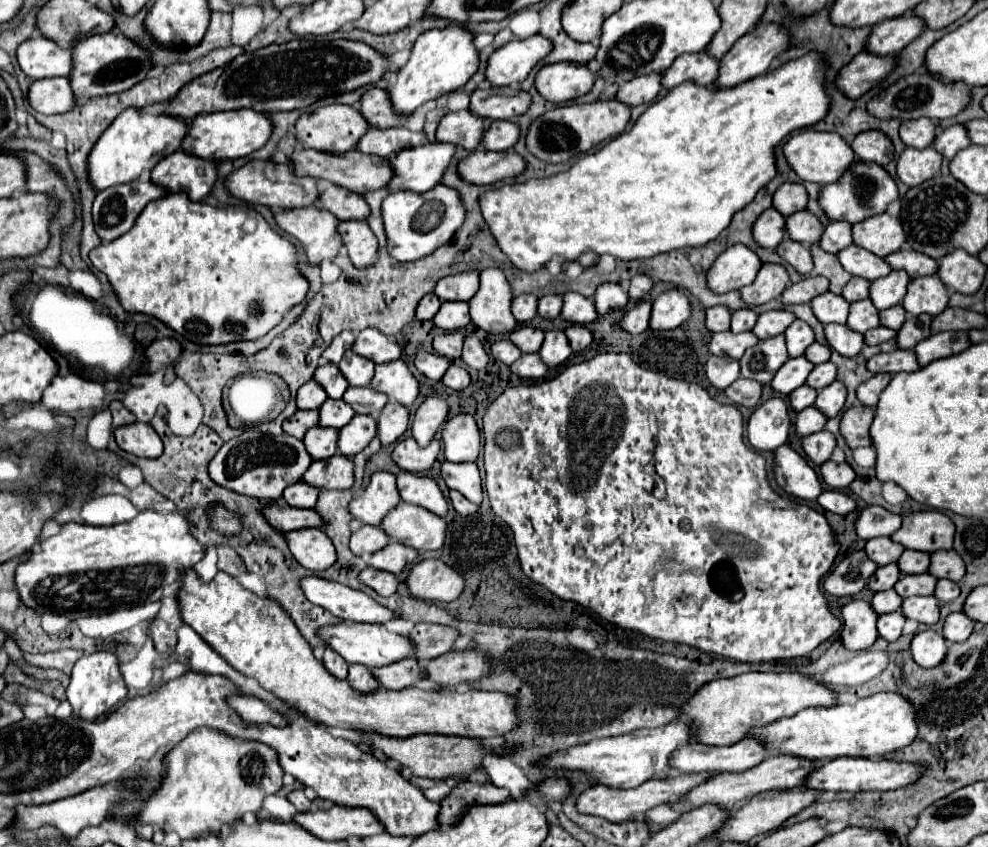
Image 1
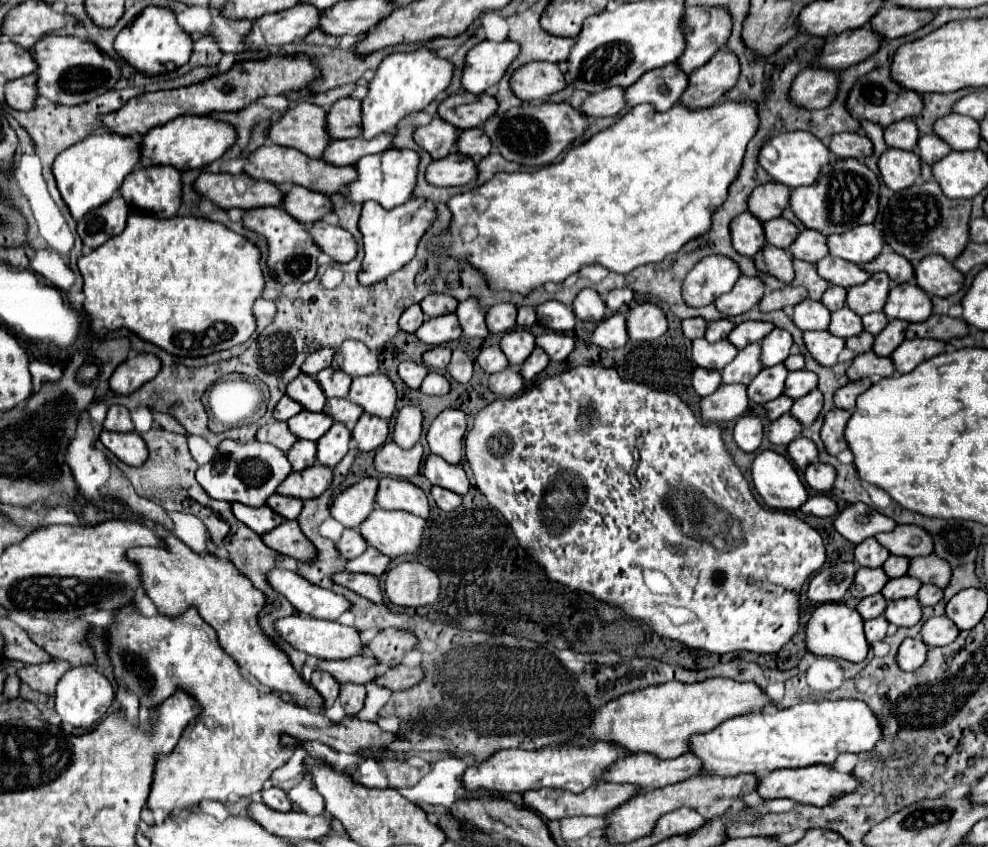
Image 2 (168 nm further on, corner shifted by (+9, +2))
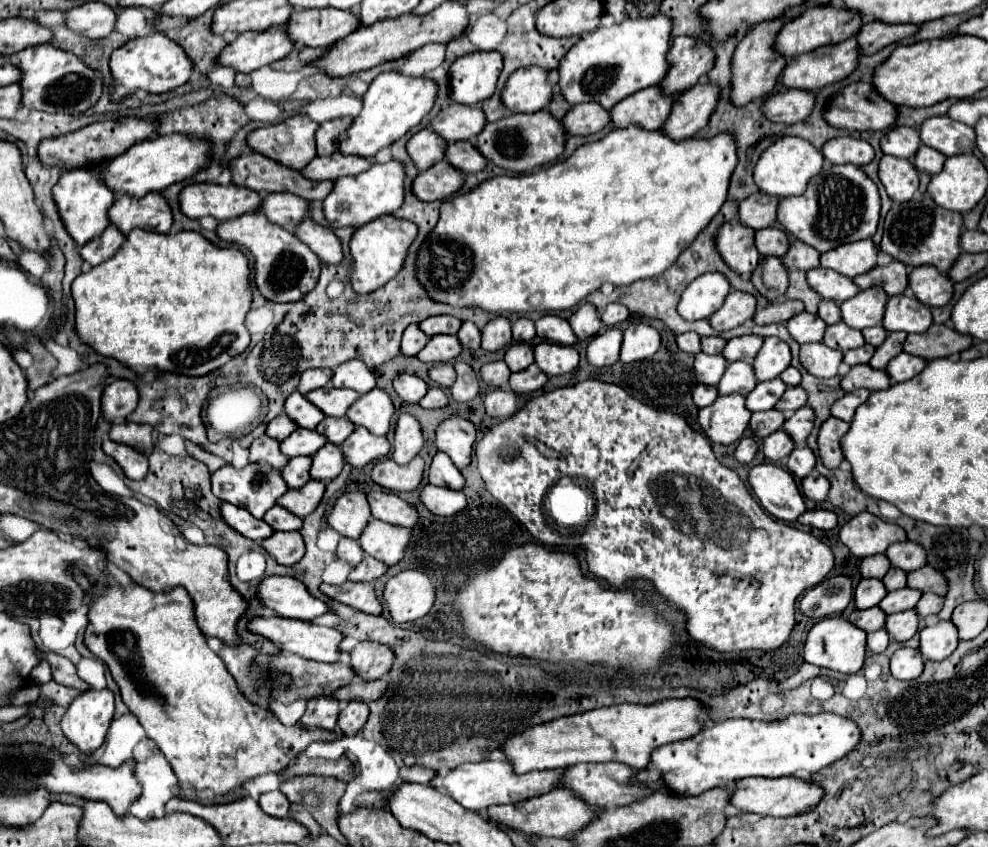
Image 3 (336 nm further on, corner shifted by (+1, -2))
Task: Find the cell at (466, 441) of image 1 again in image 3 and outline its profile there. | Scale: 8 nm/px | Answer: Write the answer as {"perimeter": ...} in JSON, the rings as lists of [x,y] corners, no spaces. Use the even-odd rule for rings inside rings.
{"perimeter":[[[458,415],[448,417],[436,429],[436,447],[446,453],[458,469],[468,467],[472,461],[472,445],[476,439],[474,425]]]}

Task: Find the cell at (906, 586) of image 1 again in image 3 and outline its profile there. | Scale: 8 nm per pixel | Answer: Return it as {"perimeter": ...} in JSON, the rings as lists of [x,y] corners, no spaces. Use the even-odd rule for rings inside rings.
{"perimeter":[[[904,587],[904,589],[898,589],[898,591],[890,591],[890,593],[880,601],[880,607],[890,615],[890,613],[914,609],[920,597],[922,597],[920,591],[910,589],[910,587]]]}

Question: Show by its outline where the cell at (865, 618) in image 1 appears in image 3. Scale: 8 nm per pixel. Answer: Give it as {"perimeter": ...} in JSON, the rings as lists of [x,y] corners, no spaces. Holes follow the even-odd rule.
{"perimeter":[[[824,617],[808,633],[808,639],[804,645],[804,659],[818,667],[854,675],[864,667],[866,651],[868,651],[866,649],[866,631],[860,631],[860,627],[856,627],[854,623],[848,623],[848,619],[844,619],[844,617]]]}

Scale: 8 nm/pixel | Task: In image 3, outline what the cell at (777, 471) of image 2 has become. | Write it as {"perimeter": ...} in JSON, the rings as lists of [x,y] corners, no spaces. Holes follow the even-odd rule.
{"perimeter":[[[762,463],[750,469],[748,481],[760,505],[772,517],[780,521],[796,521],[806,511],[804,497],[790,471],[774,463]]]}

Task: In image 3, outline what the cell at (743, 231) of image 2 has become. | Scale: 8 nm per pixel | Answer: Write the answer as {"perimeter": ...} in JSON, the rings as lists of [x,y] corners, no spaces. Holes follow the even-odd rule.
{"perimeter":[[[738,219],[724,223],[716,235],[716,249],[722,259],[738,273],[752,273],[760,261],[754,245],[754,229],[742,225]]]}

